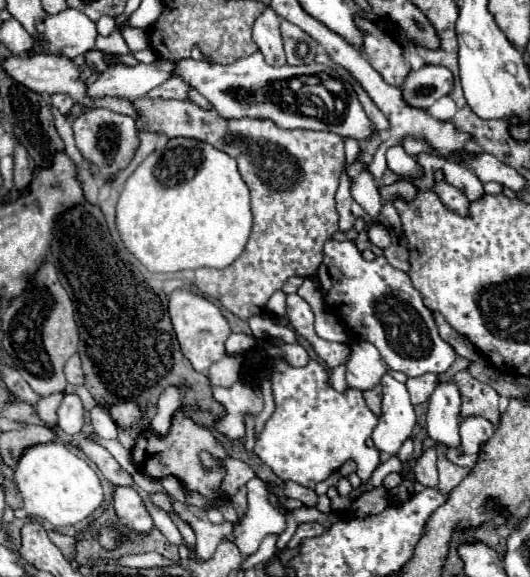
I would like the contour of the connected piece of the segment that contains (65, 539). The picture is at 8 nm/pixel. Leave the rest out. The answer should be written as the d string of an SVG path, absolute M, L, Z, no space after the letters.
M49 532L49 538L63 552L65 558L75 556L75 538L73 536L67 536L67 534L61 534L61 532Z

